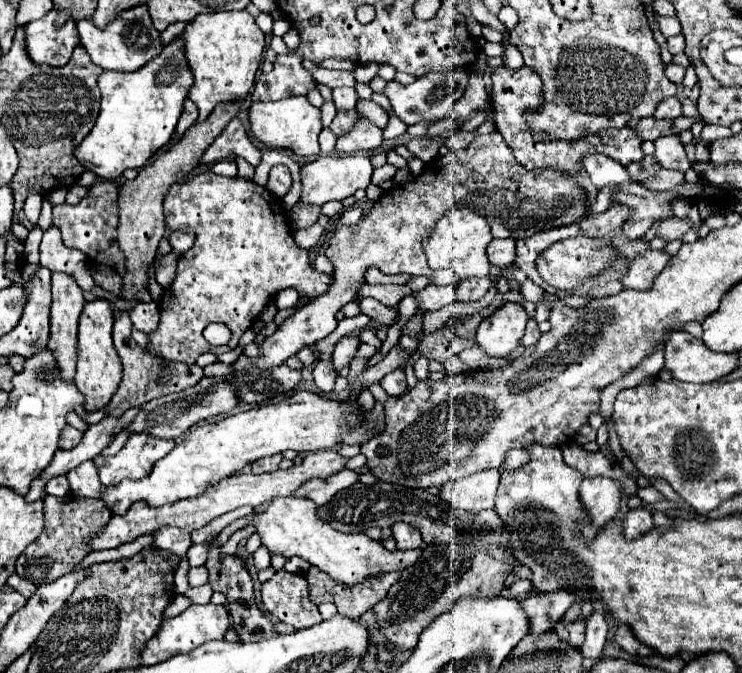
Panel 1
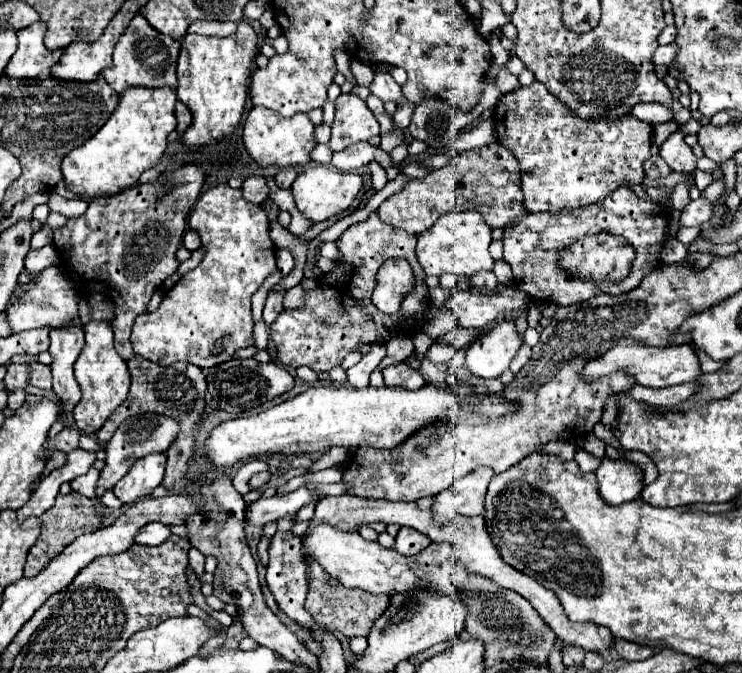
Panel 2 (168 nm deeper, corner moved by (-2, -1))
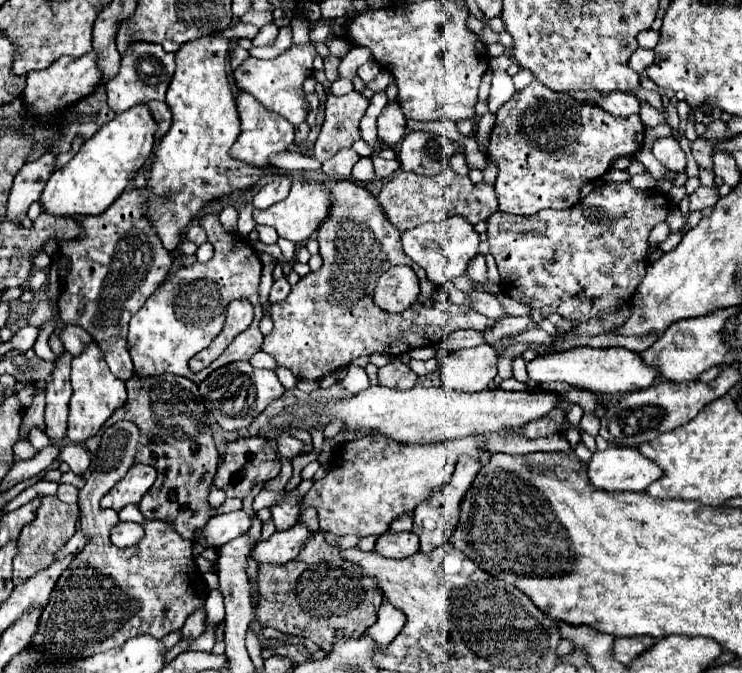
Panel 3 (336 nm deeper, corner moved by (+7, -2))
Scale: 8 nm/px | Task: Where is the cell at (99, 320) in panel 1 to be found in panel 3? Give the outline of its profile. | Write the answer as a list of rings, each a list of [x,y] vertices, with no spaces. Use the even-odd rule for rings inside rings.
[[[90,342],[82,354],[72,358],[72,400],[70,400],[70,416],[68,416],[68,438],[76,444],[82,444],[90,436],[94,436],[102,424],[112,416],[116,408],[120,408],[126,402],[126,388],[124,382],[118,380],[96,342]]]

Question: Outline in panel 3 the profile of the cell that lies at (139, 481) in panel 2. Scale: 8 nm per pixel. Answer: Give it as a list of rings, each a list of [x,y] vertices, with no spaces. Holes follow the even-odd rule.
[[[134,464],[130,472],[102,498],[102,508],[122,510],[126,504],[138,504],[148,488],[154,484],[156,472],[148,464]]]

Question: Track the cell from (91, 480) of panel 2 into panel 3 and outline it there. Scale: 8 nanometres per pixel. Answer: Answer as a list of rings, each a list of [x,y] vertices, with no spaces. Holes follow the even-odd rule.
[[[60,484],[56,496],[58,496],[62,502],[66,502],[66,504],[76,504],[76,500],[78,500],[78,488],[72,486],[72,484]]]

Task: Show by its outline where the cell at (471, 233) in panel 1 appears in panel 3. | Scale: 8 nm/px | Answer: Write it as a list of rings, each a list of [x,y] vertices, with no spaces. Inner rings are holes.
[[[458,214],[448,216],[440,224],[426,222],[402,234],[402,246],[406,256],[420,264],[434,284],[450,284],[456,276],[462,276],[466,272],[468,260],[472,260],[478,254],[478,244],[480,244],[478,232],[468,220],[464,220]]]

